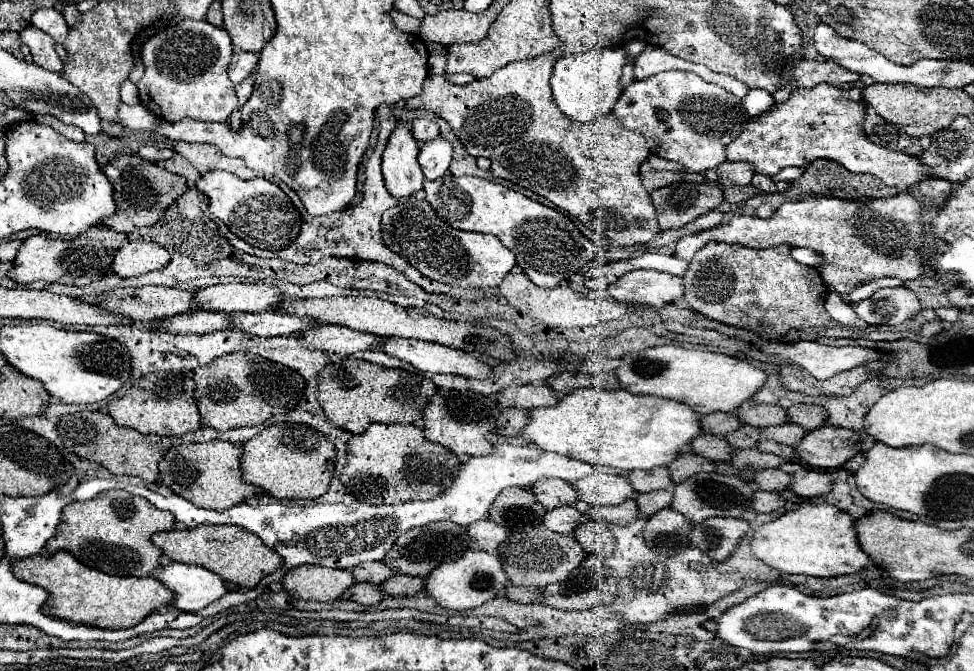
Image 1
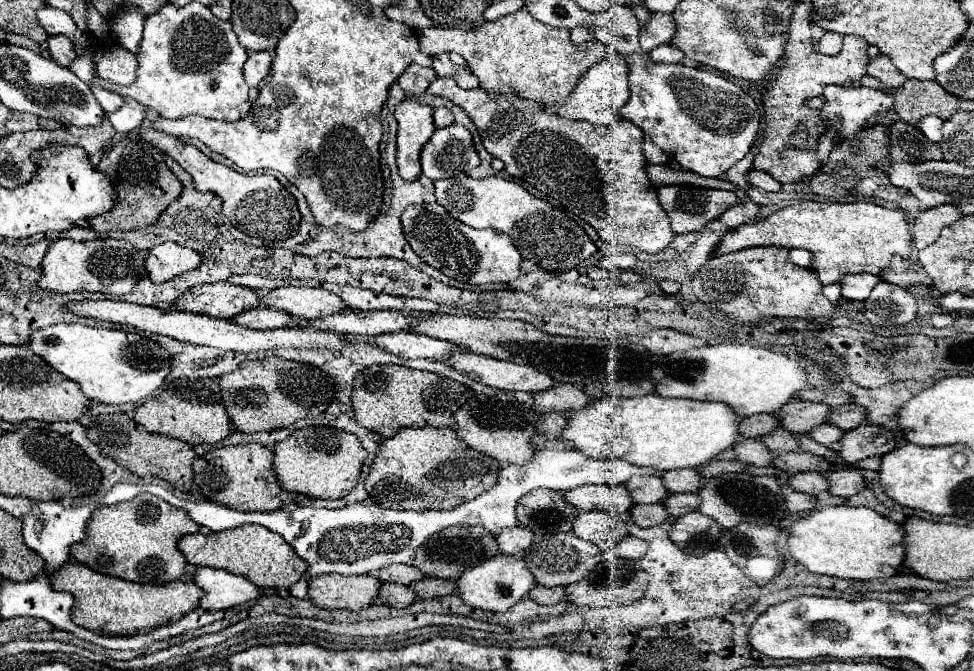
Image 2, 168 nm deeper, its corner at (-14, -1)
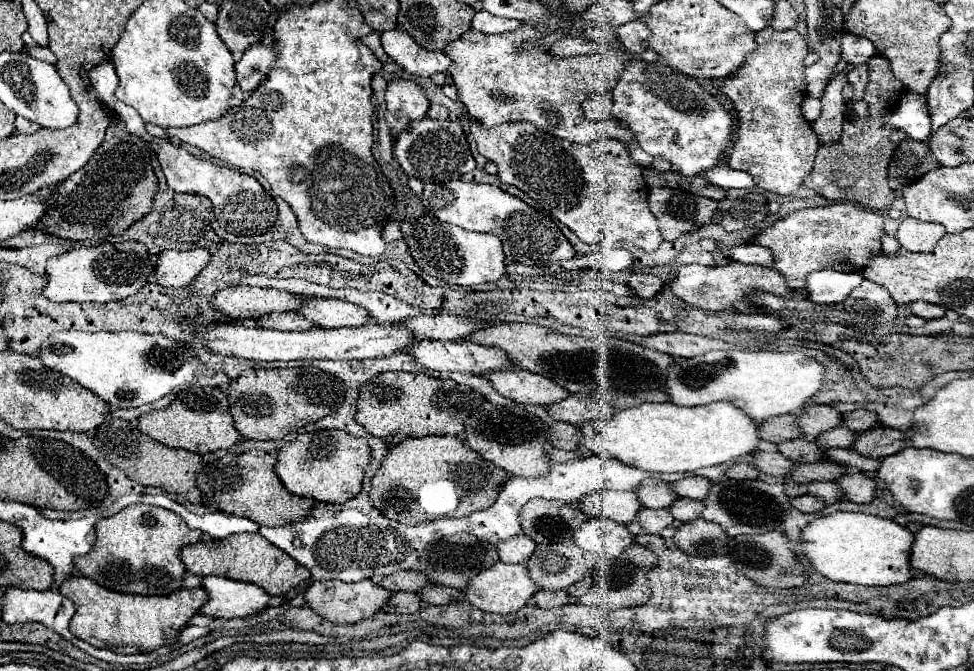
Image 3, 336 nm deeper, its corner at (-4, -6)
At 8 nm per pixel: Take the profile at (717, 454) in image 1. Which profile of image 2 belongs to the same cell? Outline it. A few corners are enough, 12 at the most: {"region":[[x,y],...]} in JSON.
{"region":[[760,440],[736,444],[736,458],[744,464],[770,466],[776,452]]}

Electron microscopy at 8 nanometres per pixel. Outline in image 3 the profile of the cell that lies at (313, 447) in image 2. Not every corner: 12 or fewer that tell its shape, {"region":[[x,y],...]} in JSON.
{"region":[[338,429],[300,433],[278,451],[292,495],[358,495],[370,447]]}

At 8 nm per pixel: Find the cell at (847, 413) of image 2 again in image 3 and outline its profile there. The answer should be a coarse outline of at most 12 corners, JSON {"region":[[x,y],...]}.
{"region":[[856,409],[842,417],[852,433],[878,425],[878,415]]}

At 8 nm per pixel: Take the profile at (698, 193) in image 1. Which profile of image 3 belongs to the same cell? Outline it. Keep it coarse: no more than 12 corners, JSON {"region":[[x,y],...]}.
{"region":[[652,187],[650,211],[666,241],[712,219],[718,201]]}

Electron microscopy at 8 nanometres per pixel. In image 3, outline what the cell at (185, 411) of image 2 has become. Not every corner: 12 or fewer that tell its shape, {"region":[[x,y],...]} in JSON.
{"region":[[188,387],[138,429],[192,453],[240,441],[228,399]]}

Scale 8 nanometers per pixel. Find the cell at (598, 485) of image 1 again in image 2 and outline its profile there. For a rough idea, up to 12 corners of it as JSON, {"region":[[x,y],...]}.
{"region":[[632,476],[626,488],[636,504],[668,498],[662,476]]}

